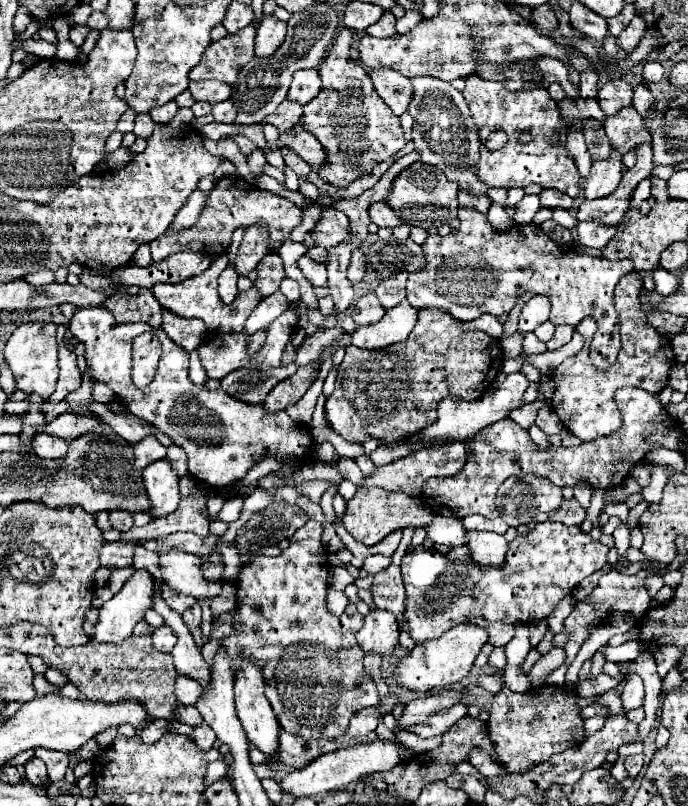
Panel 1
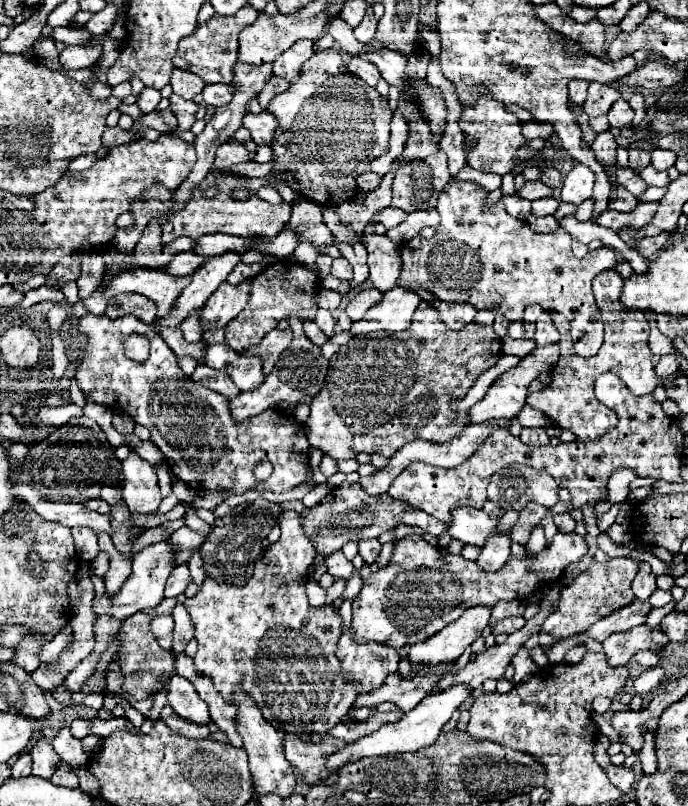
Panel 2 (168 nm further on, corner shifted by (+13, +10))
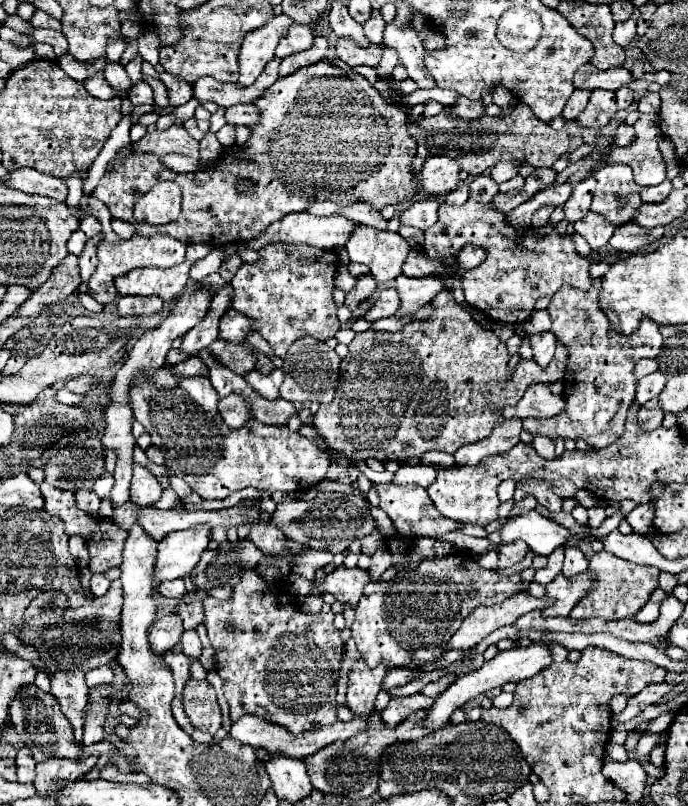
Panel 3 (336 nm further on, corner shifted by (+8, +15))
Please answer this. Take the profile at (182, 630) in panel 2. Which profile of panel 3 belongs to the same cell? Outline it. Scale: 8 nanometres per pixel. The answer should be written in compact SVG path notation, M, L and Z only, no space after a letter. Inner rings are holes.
M193 629L183 631L181 647L183 647L183 653L189 659L199 659L199 655L201 655L201 641L199 641L199 637L197 637L197 633Z

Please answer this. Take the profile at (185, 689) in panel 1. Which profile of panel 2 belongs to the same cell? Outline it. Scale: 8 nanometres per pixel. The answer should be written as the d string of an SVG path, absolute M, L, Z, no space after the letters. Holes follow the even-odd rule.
M174 674L168 682L168 700L174 712L194 724L210 724L208 706L196 694L196 688L186 680Z

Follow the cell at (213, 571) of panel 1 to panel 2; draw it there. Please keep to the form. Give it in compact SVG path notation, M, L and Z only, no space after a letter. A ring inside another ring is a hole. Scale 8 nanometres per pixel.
M180 564L174 568L174 572L170 574L168 582L166 582L166 590L164 590L164 596L166 598L176 598L180 594L184 594L186 586L190 584L190 570L186 564Z

